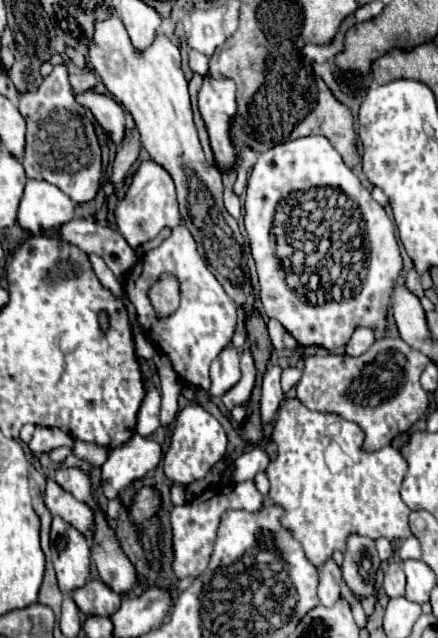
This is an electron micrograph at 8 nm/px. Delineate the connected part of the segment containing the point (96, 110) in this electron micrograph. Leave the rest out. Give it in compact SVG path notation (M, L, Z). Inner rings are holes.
M98 92L80 94L80 96L76 96L76 100L80 100L80 104L84 104L86 108L92 110L96 120L102 124L102 128L114 140L114 144L120 146L122 140L124 140L124 124L126 124L122 106L114 98L102 96Z

